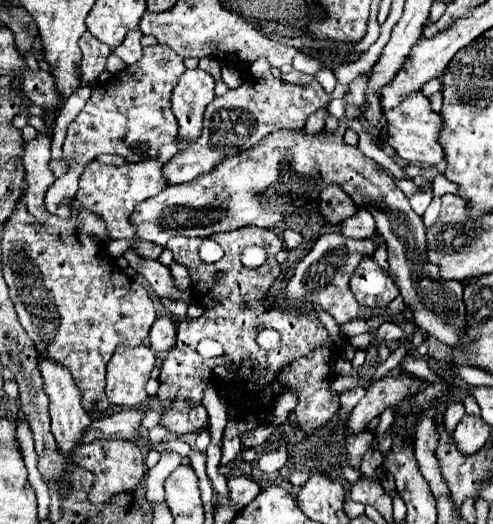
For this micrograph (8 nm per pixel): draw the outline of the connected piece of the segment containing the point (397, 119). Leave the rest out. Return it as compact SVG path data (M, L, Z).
M408 94L400 106L388 110L384 114L386 122L388 122L388 134L390 134L390 146L396 148L398 156L406 162L412 164L426 164L426 166L444 166L444 148L440 148L438 142L438 134L440 128L444 128L444 120L438 112L432 112L430 108L430 100L420 94Z

